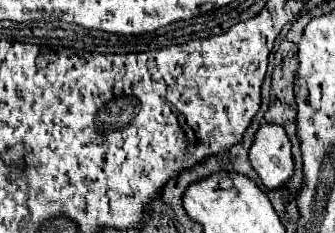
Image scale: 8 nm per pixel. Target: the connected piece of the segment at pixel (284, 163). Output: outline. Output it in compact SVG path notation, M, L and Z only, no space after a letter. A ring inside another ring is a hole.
M264 124L250 148L250 162L268 190L282 188L294 174L290 140L282 126Z

